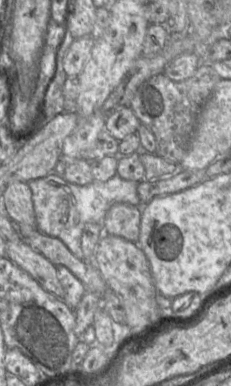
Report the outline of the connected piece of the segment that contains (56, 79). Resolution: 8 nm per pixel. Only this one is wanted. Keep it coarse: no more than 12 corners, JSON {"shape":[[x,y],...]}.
{"shape":[[69,31],[56,54],[56,71],[46,90],[47,121],[63,113],[67,78],[63,57],[73,40]]}

